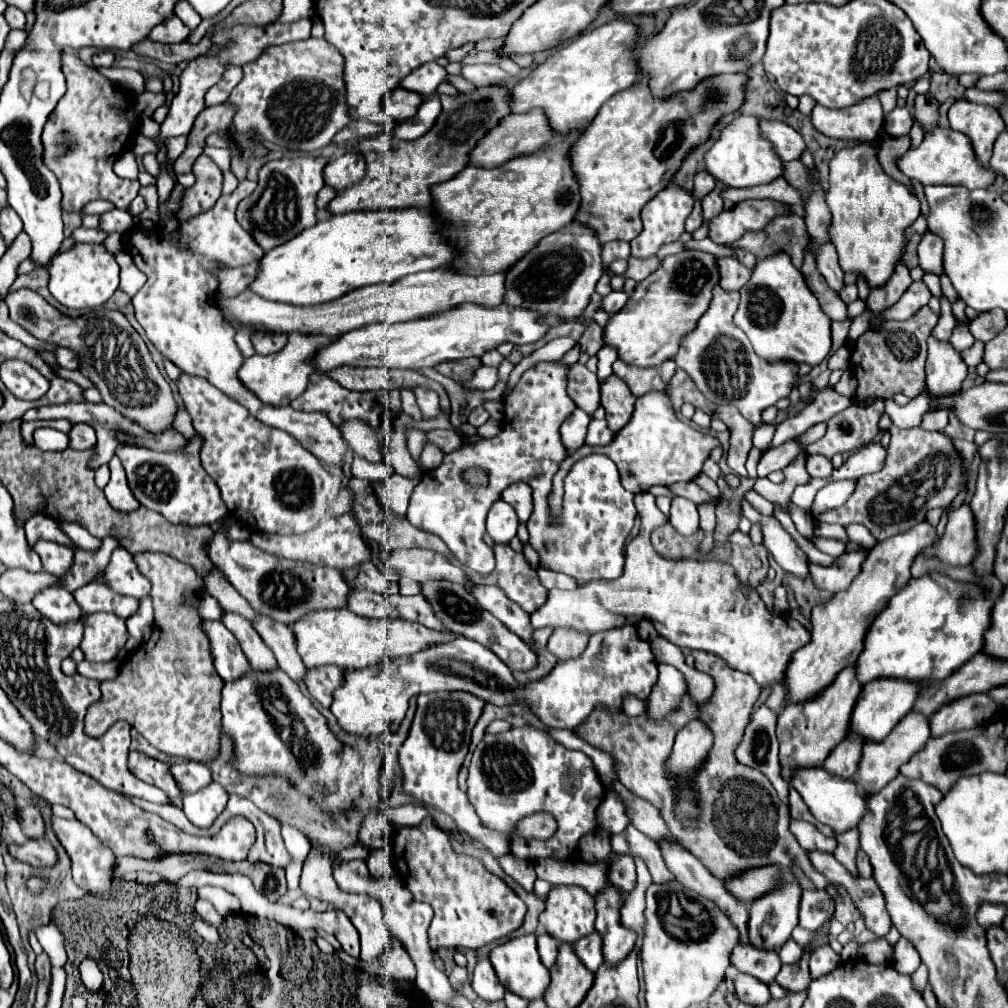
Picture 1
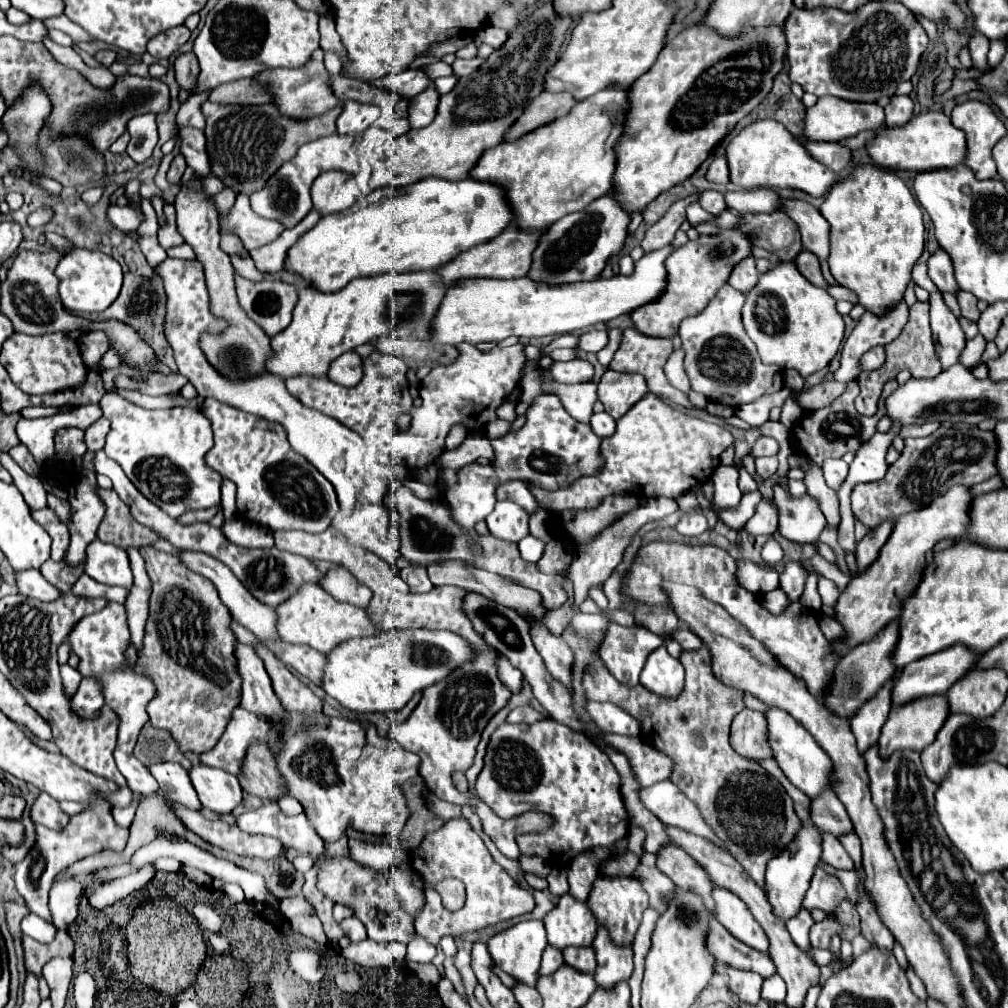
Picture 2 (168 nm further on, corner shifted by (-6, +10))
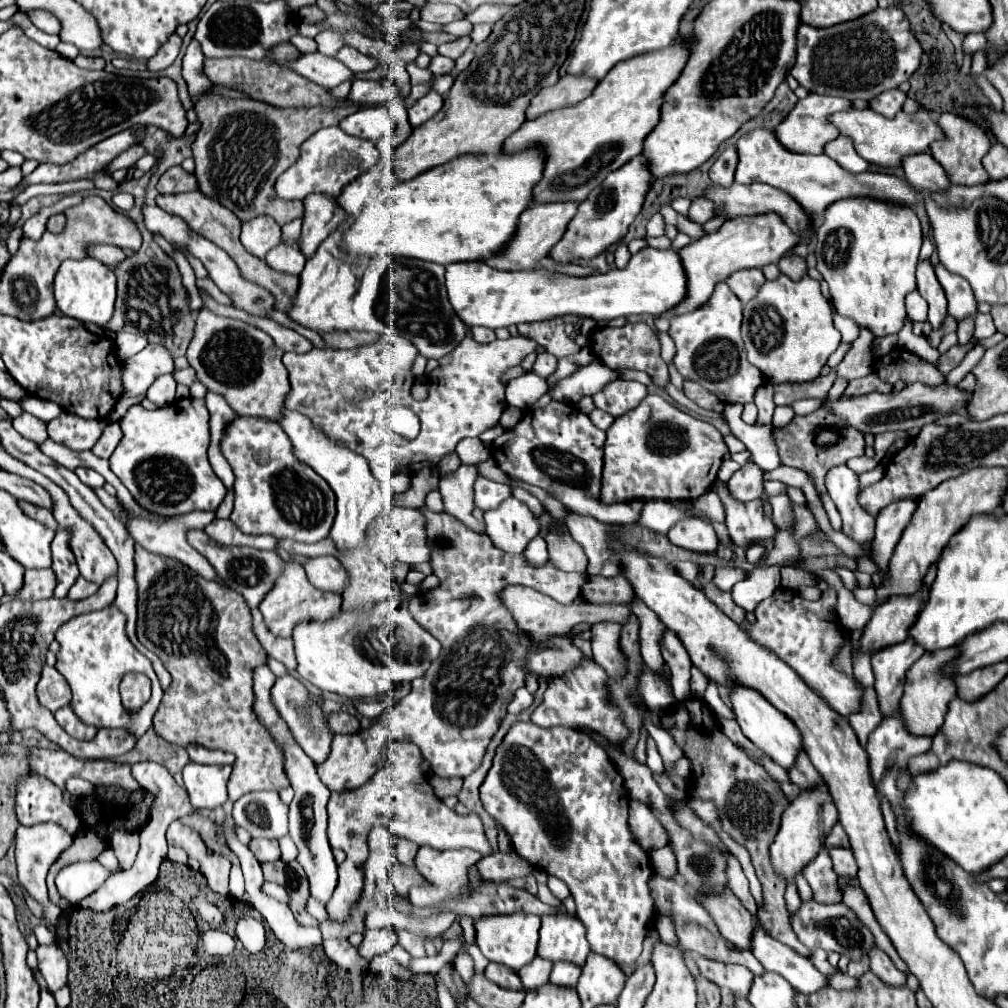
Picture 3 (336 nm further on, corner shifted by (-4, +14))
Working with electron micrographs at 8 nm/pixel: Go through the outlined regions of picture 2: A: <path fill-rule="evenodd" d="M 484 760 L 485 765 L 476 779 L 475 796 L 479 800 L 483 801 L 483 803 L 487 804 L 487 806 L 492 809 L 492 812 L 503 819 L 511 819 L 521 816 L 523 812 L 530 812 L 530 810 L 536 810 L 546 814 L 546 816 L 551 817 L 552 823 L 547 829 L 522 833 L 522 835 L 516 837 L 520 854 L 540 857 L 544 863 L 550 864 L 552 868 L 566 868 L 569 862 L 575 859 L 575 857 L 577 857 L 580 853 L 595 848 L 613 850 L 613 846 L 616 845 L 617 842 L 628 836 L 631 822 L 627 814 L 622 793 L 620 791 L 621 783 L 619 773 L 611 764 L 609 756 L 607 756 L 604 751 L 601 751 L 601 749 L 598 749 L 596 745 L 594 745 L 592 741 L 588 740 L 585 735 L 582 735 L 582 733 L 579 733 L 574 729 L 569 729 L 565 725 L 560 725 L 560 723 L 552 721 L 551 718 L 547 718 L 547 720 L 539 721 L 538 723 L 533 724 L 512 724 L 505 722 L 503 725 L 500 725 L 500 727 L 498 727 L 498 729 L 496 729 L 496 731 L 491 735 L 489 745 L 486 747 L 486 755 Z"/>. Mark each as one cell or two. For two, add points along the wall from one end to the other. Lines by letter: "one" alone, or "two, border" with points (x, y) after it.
A: one

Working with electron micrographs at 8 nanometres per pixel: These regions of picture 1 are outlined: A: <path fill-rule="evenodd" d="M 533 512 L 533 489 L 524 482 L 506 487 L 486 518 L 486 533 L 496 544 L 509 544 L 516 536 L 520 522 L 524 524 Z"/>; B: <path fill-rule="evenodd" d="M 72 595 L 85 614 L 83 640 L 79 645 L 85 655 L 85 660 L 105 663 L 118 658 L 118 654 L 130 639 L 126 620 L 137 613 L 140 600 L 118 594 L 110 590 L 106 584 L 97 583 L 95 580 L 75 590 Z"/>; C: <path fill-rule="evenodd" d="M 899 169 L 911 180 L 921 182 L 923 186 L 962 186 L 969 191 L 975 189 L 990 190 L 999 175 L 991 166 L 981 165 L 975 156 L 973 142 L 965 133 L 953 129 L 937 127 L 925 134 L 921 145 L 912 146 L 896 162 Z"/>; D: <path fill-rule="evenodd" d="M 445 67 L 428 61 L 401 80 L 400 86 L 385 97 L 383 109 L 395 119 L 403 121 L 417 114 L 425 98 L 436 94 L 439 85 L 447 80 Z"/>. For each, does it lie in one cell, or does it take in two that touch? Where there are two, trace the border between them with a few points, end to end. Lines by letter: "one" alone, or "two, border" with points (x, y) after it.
A: two, border (500, 498), (516, 512), (520, 521)
B: two, border (85, 615), (106, 611), (112, 612), (125, 620)
C: one
D: two, border (399, 86), (416, 91), (424, 98)

